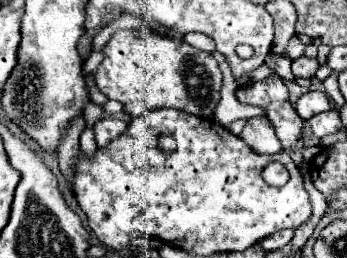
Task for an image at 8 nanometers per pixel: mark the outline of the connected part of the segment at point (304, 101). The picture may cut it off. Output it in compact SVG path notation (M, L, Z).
M306 92L304 96L300 96L296 104L296 112L302 116L302 120L310 120L320 112L328 112L328 108L330 98L324 92Z

